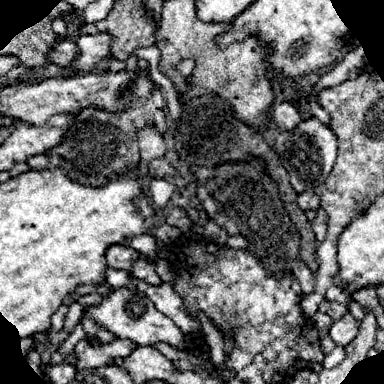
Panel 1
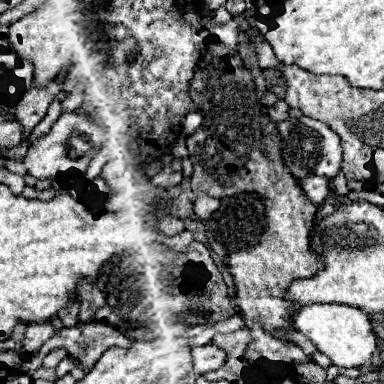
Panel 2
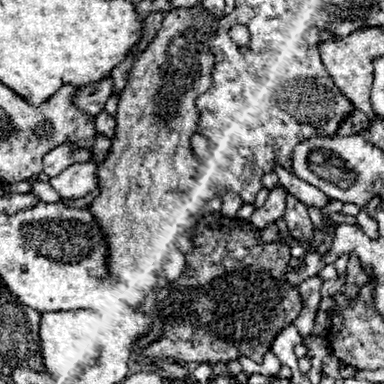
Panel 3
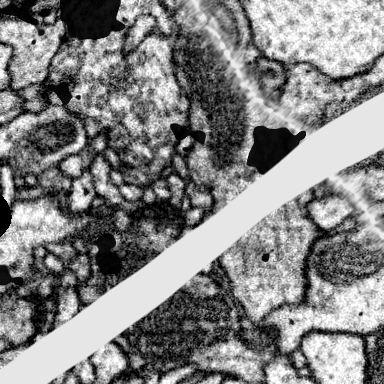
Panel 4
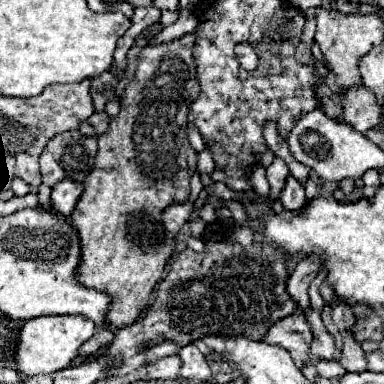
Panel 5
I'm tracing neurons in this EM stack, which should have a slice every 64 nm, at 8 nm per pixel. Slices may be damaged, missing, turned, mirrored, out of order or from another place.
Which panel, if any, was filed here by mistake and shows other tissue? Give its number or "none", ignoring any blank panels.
none

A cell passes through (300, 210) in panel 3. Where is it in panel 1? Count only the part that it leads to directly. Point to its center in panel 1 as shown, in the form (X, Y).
(120, 257)

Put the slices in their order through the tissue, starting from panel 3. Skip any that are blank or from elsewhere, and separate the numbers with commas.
3, 4, 5, 2, 1

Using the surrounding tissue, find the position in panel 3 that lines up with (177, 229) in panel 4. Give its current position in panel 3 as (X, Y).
(198, 245)

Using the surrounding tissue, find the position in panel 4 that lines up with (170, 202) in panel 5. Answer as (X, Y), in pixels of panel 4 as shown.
(211, 195)

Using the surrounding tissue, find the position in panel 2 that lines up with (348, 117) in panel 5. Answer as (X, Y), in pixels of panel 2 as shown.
(37, 125)

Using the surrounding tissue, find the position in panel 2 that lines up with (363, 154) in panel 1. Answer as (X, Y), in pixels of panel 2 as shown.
(350, 111)

